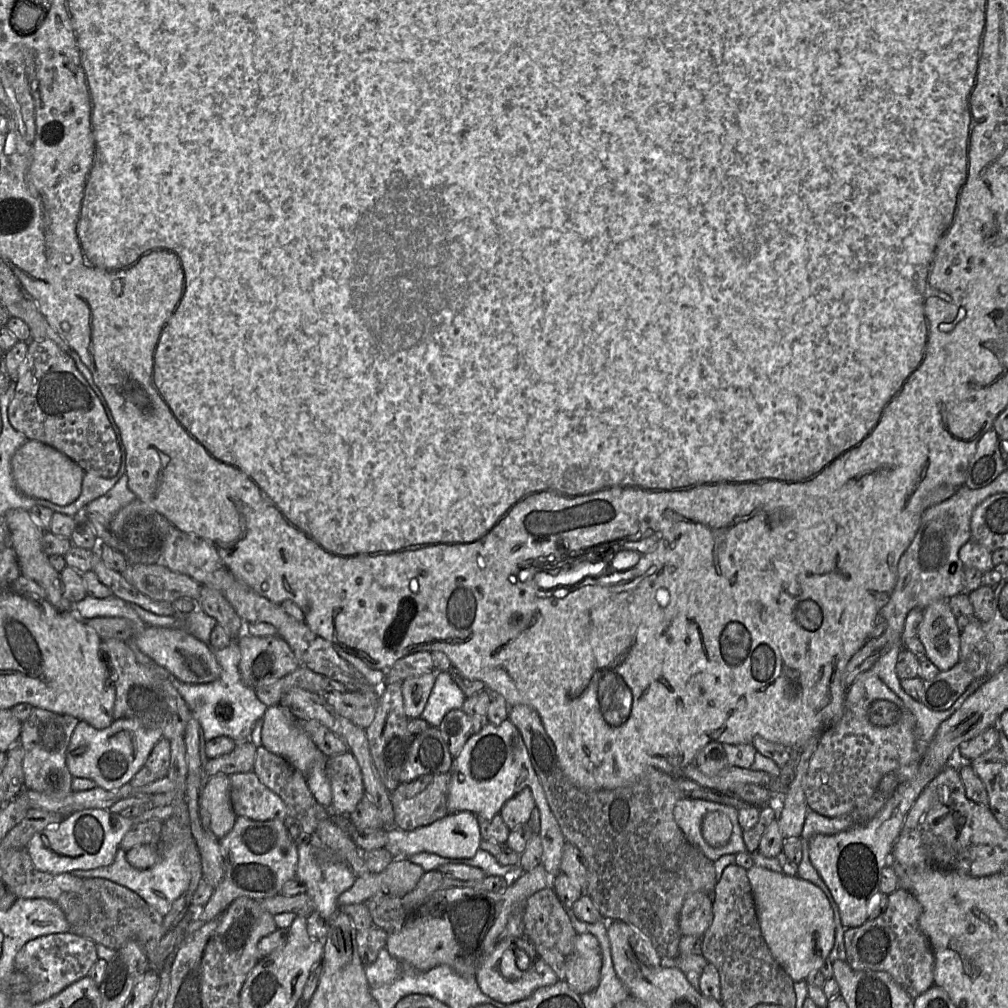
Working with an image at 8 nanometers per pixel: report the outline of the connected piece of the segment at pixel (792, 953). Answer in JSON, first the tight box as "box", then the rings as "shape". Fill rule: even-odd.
{"box":[747,866,835,982],"shape":[[[753,866],[747,870],[762,936],[794,982],[820,970],[835,941],[834,912],[821,888],[808,880]]]}

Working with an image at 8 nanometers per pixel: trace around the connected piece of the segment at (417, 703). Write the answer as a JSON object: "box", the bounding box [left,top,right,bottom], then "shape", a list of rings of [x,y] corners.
{"box":[401,671,436,719],"shape":[[[434,671],[411,676],[401,685],[403,706],[409,719],[420,717],[422,714],[433,685],[436,673]]]}

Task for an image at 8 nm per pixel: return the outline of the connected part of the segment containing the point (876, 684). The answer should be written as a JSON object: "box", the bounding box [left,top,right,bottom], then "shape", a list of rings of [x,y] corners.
{"box":[804,669,921,818],"shape":[[[873,669],[860,674],[847,690],[843,716],[821,735],[810,759],[804,777],[804,792],[809,809],[830,818],[858,813],[873,797],[885,775],[911,763],[919,763],[921,758],[915,746],[915,723],[913,713]]]}

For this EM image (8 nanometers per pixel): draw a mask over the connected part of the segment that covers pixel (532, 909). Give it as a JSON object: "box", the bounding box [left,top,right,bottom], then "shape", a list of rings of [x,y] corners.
{"box":[523,886,578,958],"shape":[[[551,886],[526,899],[523,915],[524,936],[532,944],[555,949],[565,958],[571,954],[578,934]]]}

